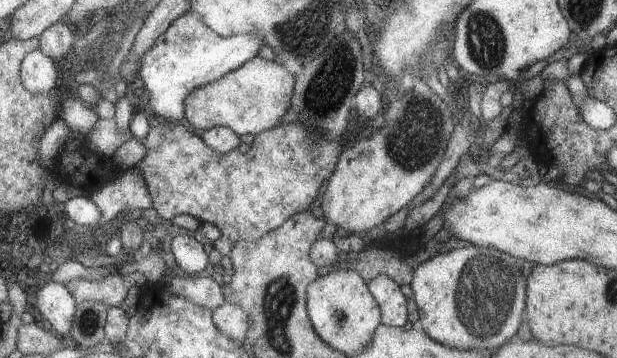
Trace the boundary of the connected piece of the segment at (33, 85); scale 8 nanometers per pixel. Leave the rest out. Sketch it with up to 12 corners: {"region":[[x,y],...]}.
{"region":[[41,48],[22,63],[23,85],[35,95],[55,90],[56,60]]}

